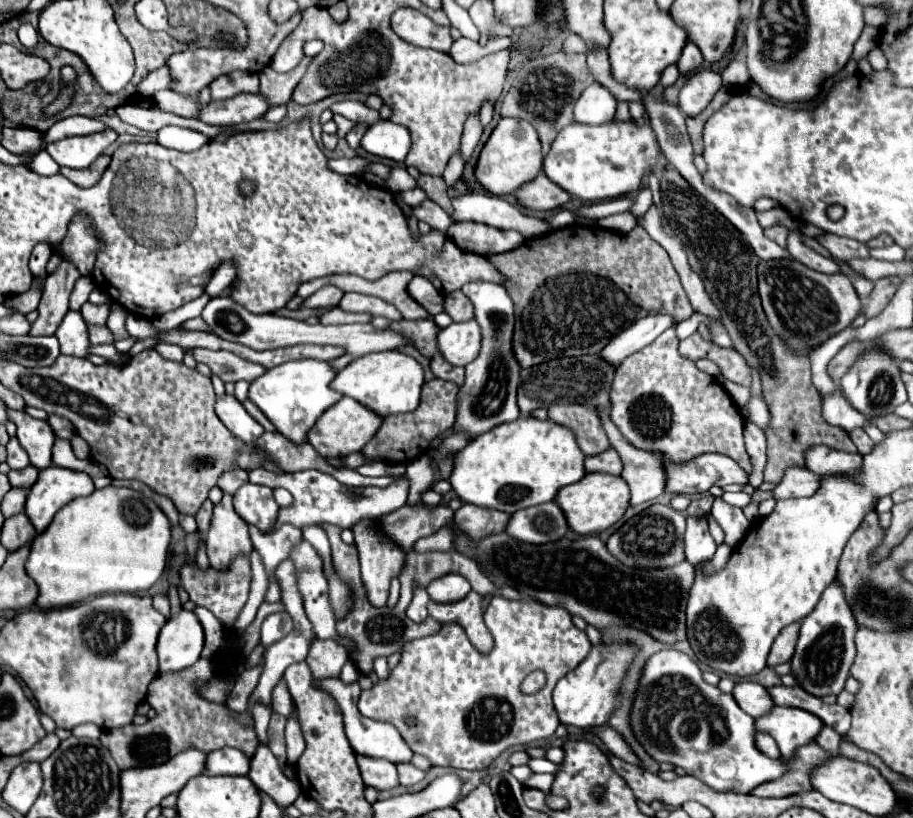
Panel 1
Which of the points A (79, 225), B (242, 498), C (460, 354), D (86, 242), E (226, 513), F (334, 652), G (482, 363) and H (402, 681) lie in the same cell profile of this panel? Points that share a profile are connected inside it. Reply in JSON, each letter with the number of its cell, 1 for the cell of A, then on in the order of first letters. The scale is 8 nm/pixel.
{"A":1,"B":2,"C":3,"D":1,"E":4,"F":5,"G":6,"H":7}

